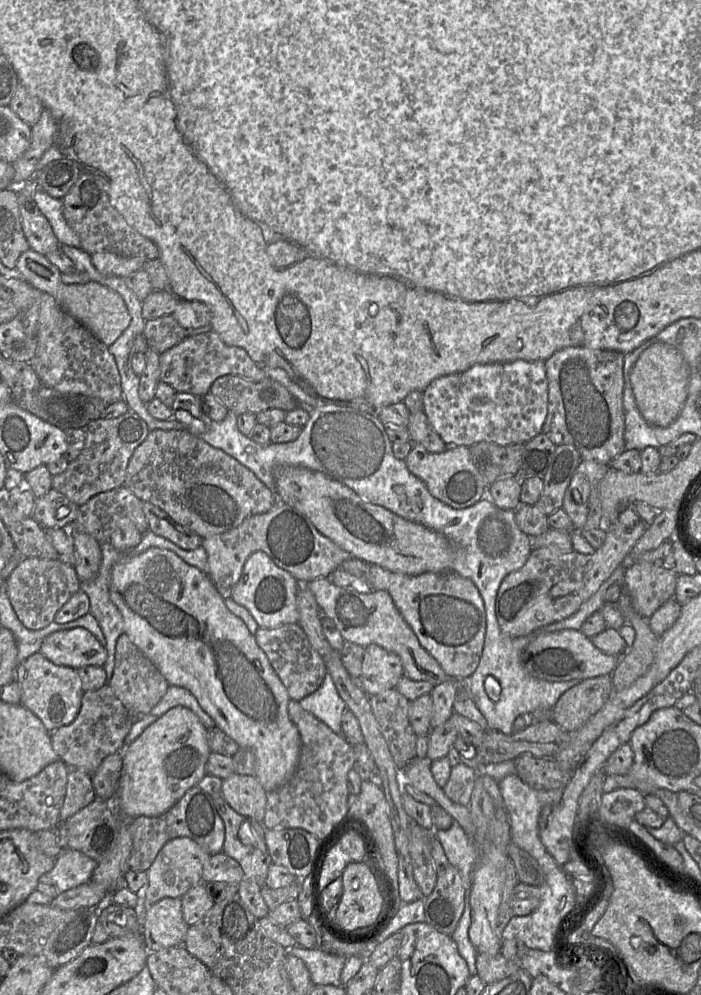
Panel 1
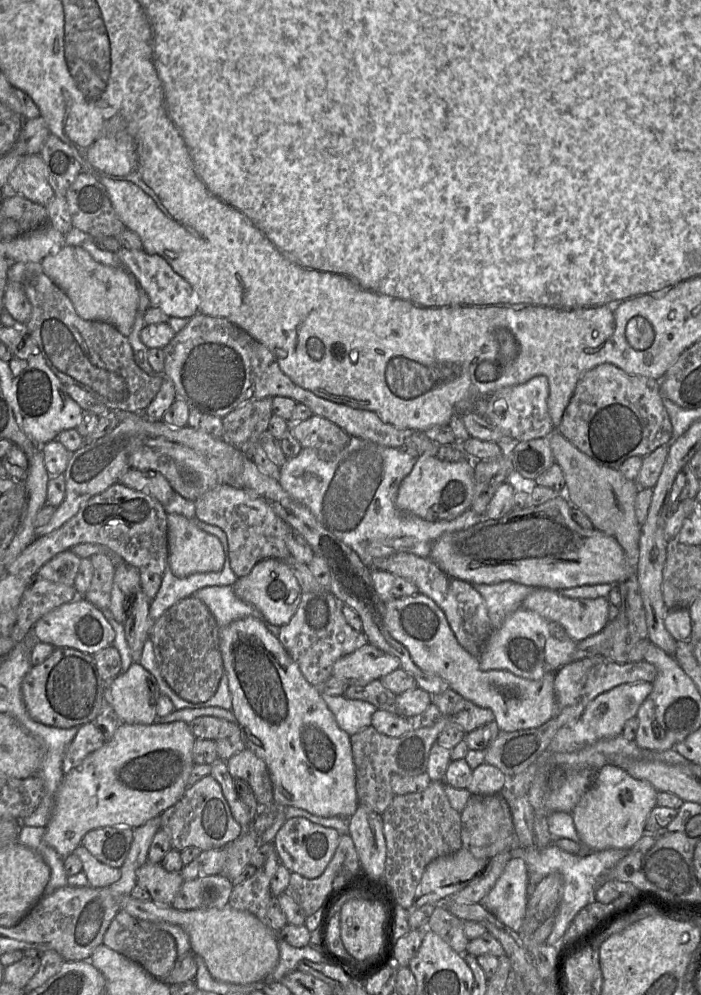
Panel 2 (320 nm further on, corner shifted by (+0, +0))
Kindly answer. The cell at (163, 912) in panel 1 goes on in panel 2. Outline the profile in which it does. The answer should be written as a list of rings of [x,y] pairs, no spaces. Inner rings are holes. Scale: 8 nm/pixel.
[[[149,862],[137,870],[136,881],[149,892],[153,902],[167,906],[173,902],[184,882],[179,872],[168,872],[160,863]]]

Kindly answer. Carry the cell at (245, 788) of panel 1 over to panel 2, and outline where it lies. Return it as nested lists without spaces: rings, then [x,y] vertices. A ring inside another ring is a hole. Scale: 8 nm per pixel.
[[[251,750],[235,754],[226,761],[229,773],[236,779],[242,779],[251,787],[254,798],[260,807],[274,803],[273,786],[265,762]]]

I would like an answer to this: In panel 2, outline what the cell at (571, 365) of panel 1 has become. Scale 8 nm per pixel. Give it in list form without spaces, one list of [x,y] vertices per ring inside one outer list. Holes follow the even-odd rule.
[[[610,363],[600,364],[580,378],[557,430],[598,465],[612,469],[632,456],[645,457],[673,441],[659,381],[628,374]]]

